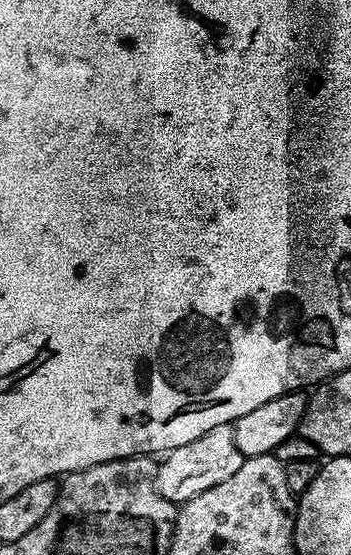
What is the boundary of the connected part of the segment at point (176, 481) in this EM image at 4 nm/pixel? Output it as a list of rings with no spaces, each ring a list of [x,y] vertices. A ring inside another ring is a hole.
[[[216,425],[214,431],[198,435],[194,443],[186,443],[177,449],[168,450],[163,460],[156,466],[156,490],[167,501],[173,503],[189,501],[194,499],[194,495],[202,495],[202,491],[210,491],[210,487],[218,487],[218,483],[230,479],[230,475],[234,475],[234,471],[242,467],[244,459],[245,457],[238,451],[238,443],[234,443],[232,425]]]

